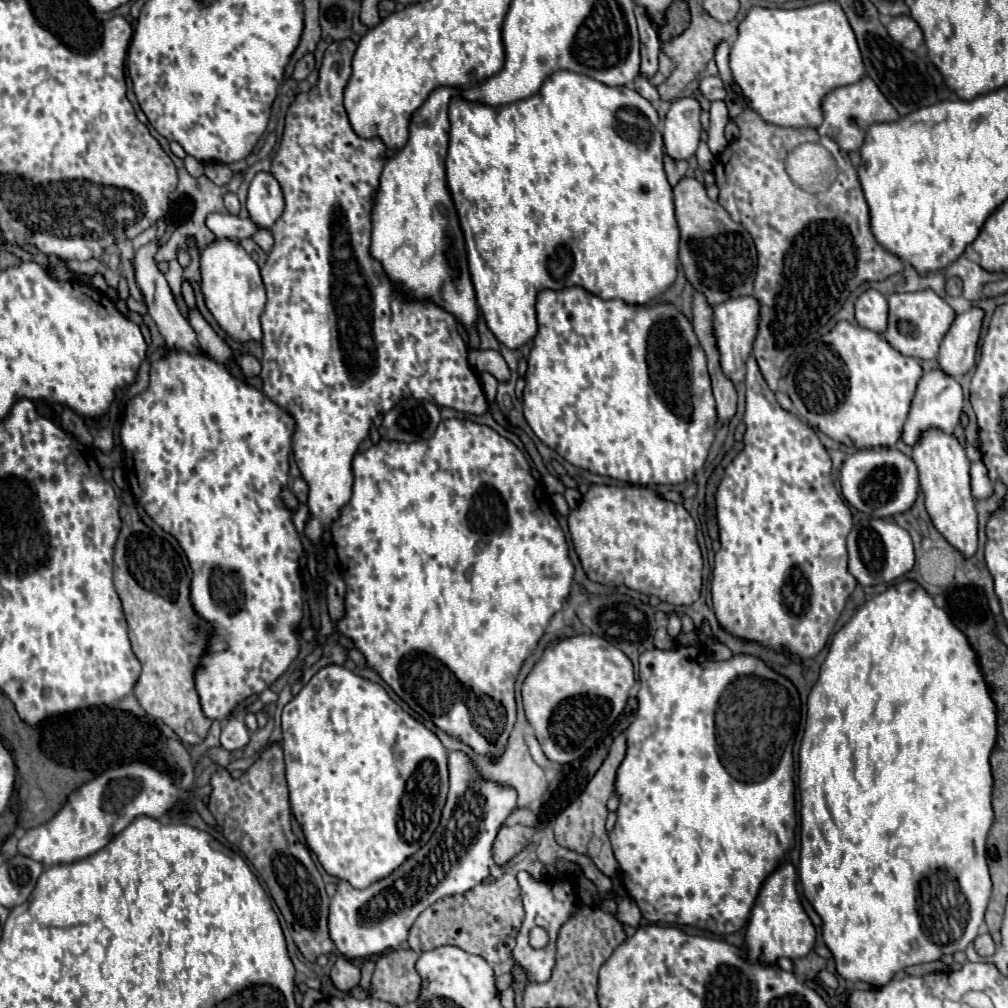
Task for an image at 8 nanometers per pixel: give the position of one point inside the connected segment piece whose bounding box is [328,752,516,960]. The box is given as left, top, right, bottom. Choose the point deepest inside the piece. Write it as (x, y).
(363, 923)

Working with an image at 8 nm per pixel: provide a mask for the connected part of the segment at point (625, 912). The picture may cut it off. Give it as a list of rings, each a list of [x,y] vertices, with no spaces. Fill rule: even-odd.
[[[622,898],[618,902],[618,914],[616,918],[622,922],[622,924],[630,924],[630,926],[638,926],[642,914],[638,910],[638,906],[630,900],[630,898]]]

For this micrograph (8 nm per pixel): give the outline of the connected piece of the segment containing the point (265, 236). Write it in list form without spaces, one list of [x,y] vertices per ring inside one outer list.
[[[259,230],[258,232],[254,233],[252,236],[252,240],[264,250],[264,252],[268,252],[270,248],[272,248],[272,234],[270,234],[270,230]]]

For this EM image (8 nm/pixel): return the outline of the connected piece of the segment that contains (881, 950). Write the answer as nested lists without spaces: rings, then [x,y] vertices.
[[[900,582],[896,586],[890,586],[886,592],[882,592],[880,596],[872,598],[870,602],[866,602],[856,614],[854,618],[836,632],[836,636],[832,638],[828,656],[820,668],[820,676],[816,680],[816,684],[812,686],[810,694],[808,694],[808,704],[806,704],[806,728],[804,728],[804,736],[802,736],[802,744],[800,744],[800,752],[798,752],[798,764],[800,764],[800,772],[798,772],[798,788],[800,788],[800,798],[802,798],[802,808],[800,808],[800,818],[802,818],[802,830],[800,830],[800,838],[802,838],[802,850],[800,850],[800,882],[802,882],[802,892],[808,898],[808,902],[812,904],[812,908],[818,912],[818,916],[822,918],[822,938],[826,942],[826,946],[830,948],[834,962],[836,962],[836,972],[850,982],[866,982],[870,986],[886,986],[896,972],[908,968],[908,966],[916,966],[916,964],[926,964],[926,962],[934,962],[940,960],[946,954],[954,954],[958,950],[966,950],[966,946],[970,942],[974,942],[974,938],[978,936],[978,928],[984,922],[984,910],[988,904],[988,896],[990,896],[990,874],[988,874],[988,864],[986,864],[986,834],[990,830],[990,824],[994,820],[992,814],[992,804],[990,804],[990,794],[992,794],[992,774],[990,774],[990,752],[994,748],[996,742],[996,706],[988,694],[986,682],[982,678],[982,672],[976,664],[976,654],[970,648],[966,636],[950,622],[948,614],[942,608],[936,608],[936,604],[932,602],[932,598],[916,584],[916,582]]]

